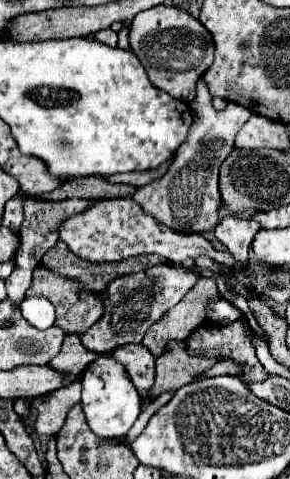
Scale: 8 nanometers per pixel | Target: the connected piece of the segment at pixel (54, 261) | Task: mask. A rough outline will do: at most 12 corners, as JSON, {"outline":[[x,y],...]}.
{"outline":[[63,241],[41,263],[93,293],[117,277],[155,265],[159,255],[139,255],[115,263],[77,257]]}

